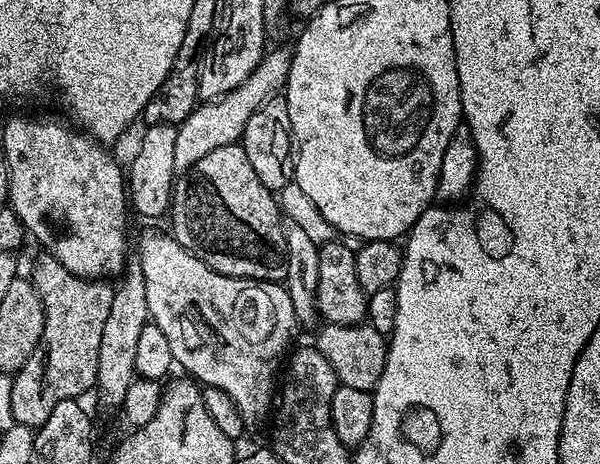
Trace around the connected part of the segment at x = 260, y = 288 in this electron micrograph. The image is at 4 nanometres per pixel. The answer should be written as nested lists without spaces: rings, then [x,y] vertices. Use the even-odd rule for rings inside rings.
[[[144,233],[140,237],[140,250],[138,256],[142,263],[142,275],[146,275],[146,303],[148,304],[148,315],[151,324],[162,327],[162,335],[166,335],[166,339],[170,339],[170,351],[172,352],[172,360],[177,366],[180,365],[185,369],[189,378],[195,379],[201,386],[218,387],[222,391],[226,391],[226,395],[230,395],[230,399],[234,399],[234,403],[238,407],[238,411],[242,415],[245,426],[252,427],[255,421],[260,421],[264,416],[269,416],[270,410],[274,405],[274,385],[272,389],[272,380],[276,377],[276,368],[281,368],[282,361],[279,357],[285,356],[284,348],[292,341],[292,332],[298,329],[298,322],[294,315],[294,303],[290,303],[290,295],[283,284],[275,281],[251,281],[245,277],[227,277],[218,271],[214,271],[206,263],[202,263],[202,259],[195,257],[186,247],[182,247],[176,242],[175,237],[164,233]]]

